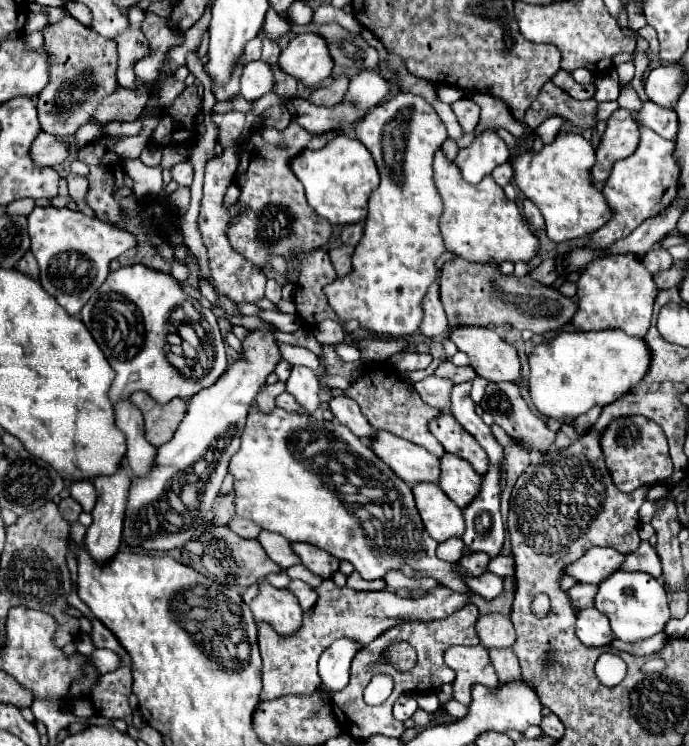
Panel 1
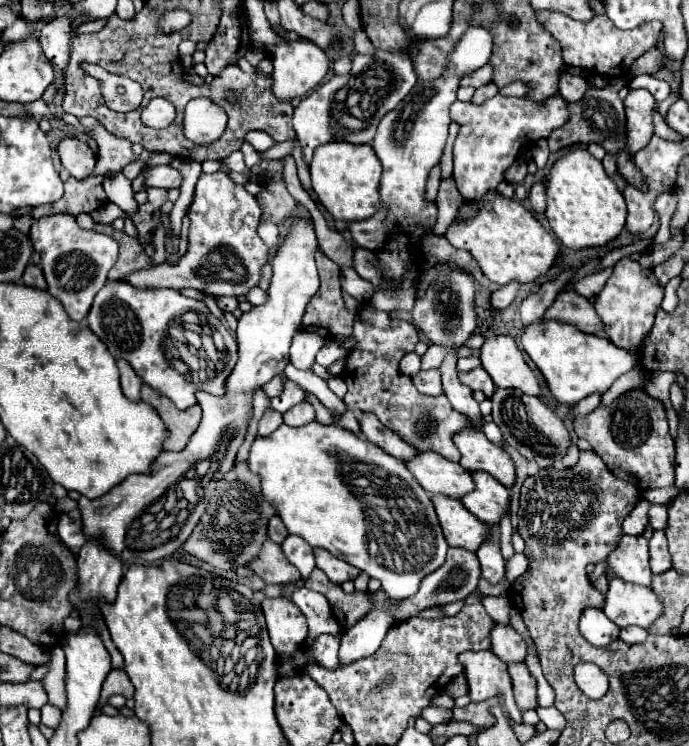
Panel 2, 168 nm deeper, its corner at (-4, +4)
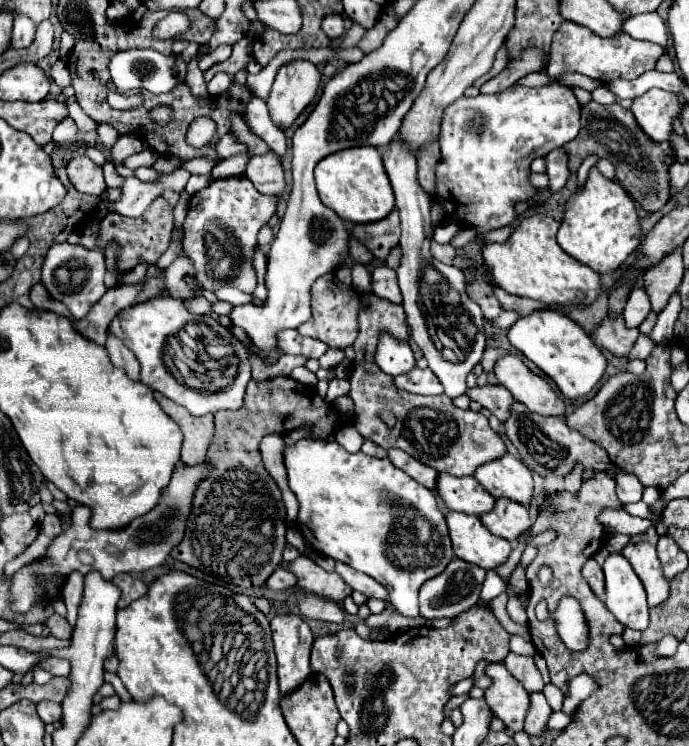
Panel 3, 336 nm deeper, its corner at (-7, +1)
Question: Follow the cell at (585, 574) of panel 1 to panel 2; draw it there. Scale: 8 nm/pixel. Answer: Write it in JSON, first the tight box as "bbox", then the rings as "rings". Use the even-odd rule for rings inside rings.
{"bbox":[607,535,651,587],"rings":[[[643,535],[623,537],[607,559],[607,575],[621,575],[629,583],[639,583],[651,587],[651,569],[649,569],[649,541]]]}

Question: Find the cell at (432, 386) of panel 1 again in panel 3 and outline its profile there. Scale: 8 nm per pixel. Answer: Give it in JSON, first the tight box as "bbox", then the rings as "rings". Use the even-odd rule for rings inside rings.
{"bbox":[396,368,442,394],"rings":[[[414,368],[402,376],[396,376],[396,386],[406,390],[406,392],[412,392],[412,394],[442,394],[442,388],[440,388],[440,380],[436,380],[434,372],[430,368],[426,370],[420,370],[420,368]]]}

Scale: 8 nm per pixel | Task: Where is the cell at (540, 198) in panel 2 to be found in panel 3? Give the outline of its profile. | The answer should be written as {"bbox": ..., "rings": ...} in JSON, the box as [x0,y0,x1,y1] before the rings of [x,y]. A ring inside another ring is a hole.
{"bbox":[546,148,568,192],"rings":[[[556,148],[552,150],[546,158],[546,174],[550,178],[550,184],[548,184],[548,190],[550,192],[558,192],[566,180],[568,180],[568,158],[566,158],[566,152],[562,148]]]}

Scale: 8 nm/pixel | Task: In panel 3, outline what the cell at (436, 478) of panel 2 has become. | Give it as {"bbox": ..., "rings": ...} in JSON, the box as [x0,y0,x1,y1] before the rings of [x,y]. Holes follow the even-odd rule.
{"bbox":[434,472,494,516],"rings":[[[440,472],[436,480],[434,494],[448,510],[464,512],[480,516],[494,506],[494,498],[476,482],[474,476],[452,476],[448,472]]]}

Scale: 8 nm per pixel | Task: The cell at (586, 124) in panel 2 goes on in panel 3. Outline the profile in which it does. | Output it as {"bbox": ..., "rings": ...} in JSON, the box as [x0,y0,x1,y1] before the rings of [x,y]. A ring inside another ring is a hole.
{"bbox":[562,100,672,212],"rings":[[[590,100],[586,106],[582,106],[582,128],[576,140],[562,146],[568,152],[568,166],[570,170],[578,170],[580,162],[588,154],[598,154],[600,158],[608,158],[616,166],[618,178],[628,180],[628,194],[644,204],[646,212],[660,210],[666,200],[670,198],[670,184],[668,184],[668,168],[666,162],[672,160],[672,150],[668,142],[654,144],[638,126],[632,112],[622,108],[620,104],[602,106],[594,100]]]}

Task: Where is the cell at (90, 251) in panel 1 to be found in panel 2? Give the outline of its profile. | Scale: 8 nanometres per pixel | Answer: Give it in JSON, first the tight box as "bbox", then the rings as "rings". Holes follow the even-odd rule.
{"bbox":[31,215,117,321],"rings":[[[49,215],[33,223],[31,245],[41,255],[41,269],[49,285],[49,293],[63,303],[73,321],[85,319],[95,295],[107,281],[107,271],[117,261],[117,243],[107,235],[81,229],[75,217]]]}

